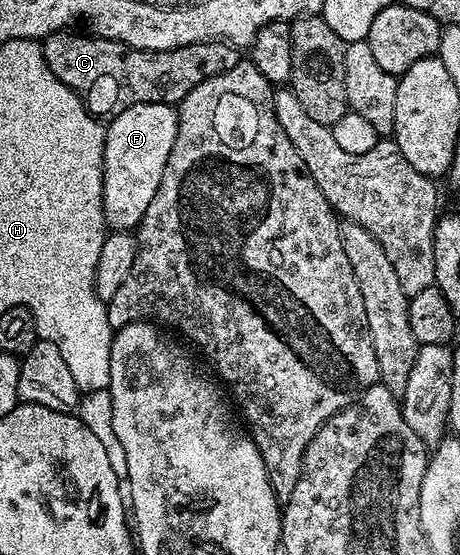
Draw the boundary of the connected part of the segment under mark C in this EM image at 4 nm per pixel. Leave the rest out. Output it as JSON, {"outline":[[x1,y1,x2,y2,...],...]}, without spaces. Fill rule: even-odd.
{"outline":[[80,31,52,33,43,38,42,48,46,67,50,67,66,87,73,89,97,119,117,117,126,107,138,103,175,106,186,99,198,83,222,75,222,71,230,71,230,67,242,59,241,50,226,41,190,43,186,47,151,53,148,49,132,49,121,41,85,35]]}

